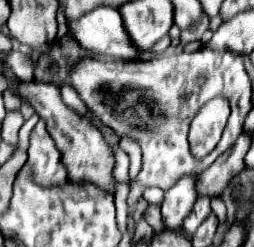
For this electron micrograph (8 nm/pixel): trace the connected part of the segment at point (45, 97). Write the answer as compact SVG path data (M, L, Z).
M30 81L20 83L20 97L28 99L36 113L46 121L48 133L56 141L56 147L62 153L62 161L68 169L68 177L72 183L96 183L96 187L104 187L104 191L116 193L116 181L112 179L112 145L102 137L102 133L88 123L86 117L68 109L60 99L60 89L52 83Z

